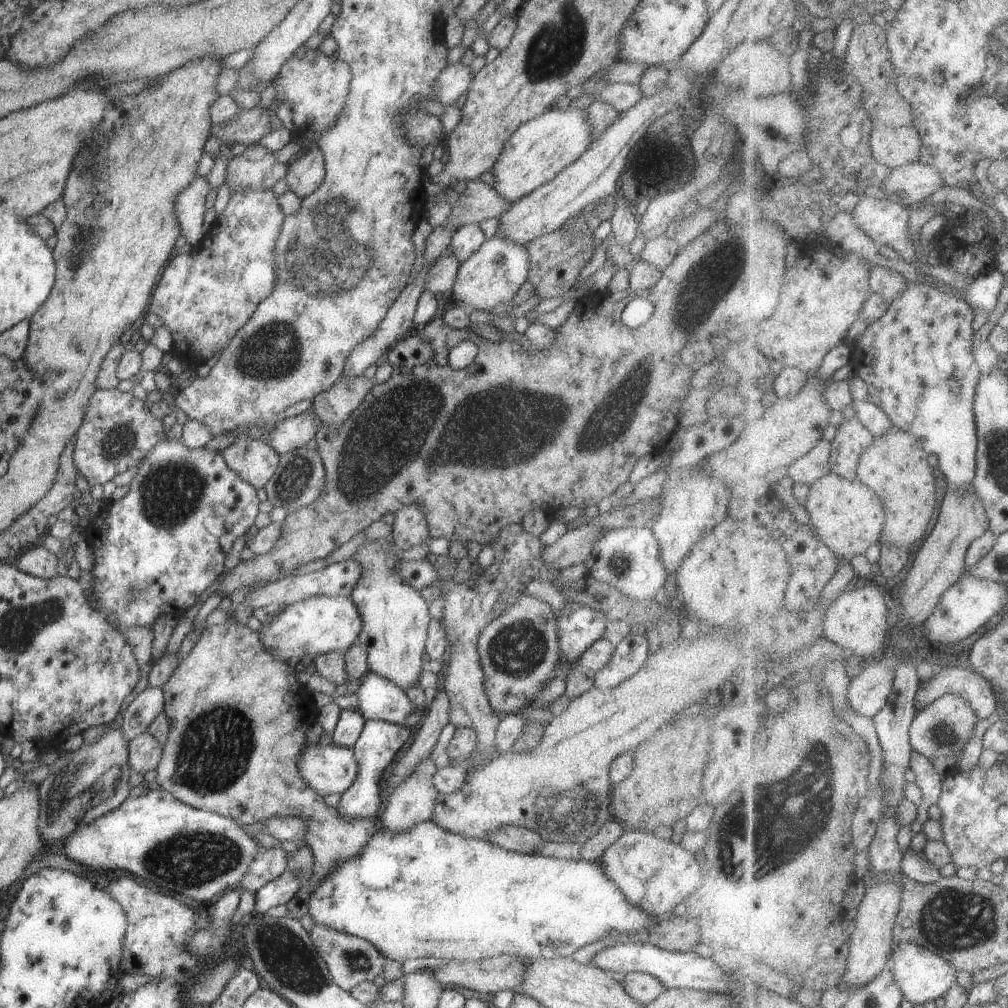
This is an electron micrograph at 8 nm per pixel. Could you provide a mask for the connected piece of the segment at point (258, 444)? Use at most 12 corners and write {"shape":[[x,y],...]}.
{"shape":[[240,436],[221,451],[254,489],[275,476],[279,455]]}

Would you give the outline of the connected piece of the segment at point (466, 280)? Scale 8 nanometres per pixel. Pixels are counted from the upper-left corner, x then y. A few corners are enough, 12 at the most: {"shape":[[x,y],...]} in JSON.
{"shape":[[494,235],[459,266],[449,294],[500,313],[528,280],[526,244]]}

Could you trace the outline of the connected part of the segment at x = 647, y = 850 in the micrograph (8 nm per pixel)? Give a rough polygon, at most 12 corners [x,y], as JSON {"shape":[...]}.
{"shape":[[632,829],[604,850],[606,877],[652,917],[702,878],[691,852]]}

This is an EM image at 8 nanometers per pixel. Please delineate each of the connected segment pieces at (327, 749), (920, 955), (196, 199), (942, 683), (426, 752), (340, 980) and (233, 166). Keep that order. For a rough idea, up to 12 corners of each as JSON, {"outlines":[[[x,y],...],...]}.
{"outlines":[[[308,744],[297,768],[322,797],[347,792],[352,749]],[[913,943],[891,965],[905,999],[924,1006],[958,985],[958,968]],[[197,176],[175,201],[182,242],[194,247],[211,186]],[[960,666],[938,672],[916,698],[919,712],[946,694],[968,700],[981,719],[1001,708],[988,677]],[[442,688],[427,704],[406,754],[390,768],[391,788],[432,754],[449,724],[449,701]],[[314,924],[309,936],[332,981],[350,991],[388,960],[367,940]],[[262,144],[230,158],[225,184],[270,191],[287,168]]]}

